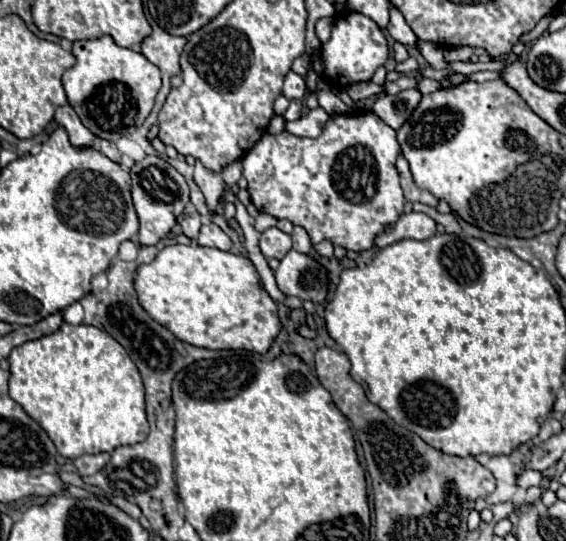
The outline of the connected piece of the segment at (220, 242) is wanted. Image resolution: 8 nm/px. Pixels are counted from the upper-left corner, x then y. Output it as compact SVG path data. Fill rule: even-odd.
M206 223L206 225L202 225L198 243L204 245L204 247L216 247L216 249L222 249L222 251L230 251L230 249L232 249L230 237L228 237L216 223Z

